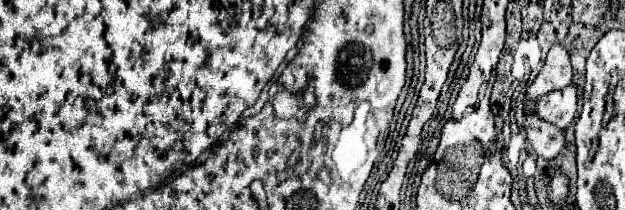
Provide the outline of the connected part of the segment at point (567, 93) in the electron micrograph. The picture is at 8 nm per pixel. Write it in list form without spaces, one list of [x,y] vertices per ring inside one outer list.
[[[569,85],[561,91],[553,91],[547,97],[539,97],[535,101],[525,99],[525,109],[539,115],[539,119],[557,125],[559,129],[565,129],[575,117],[577,89],[575,85]]]

